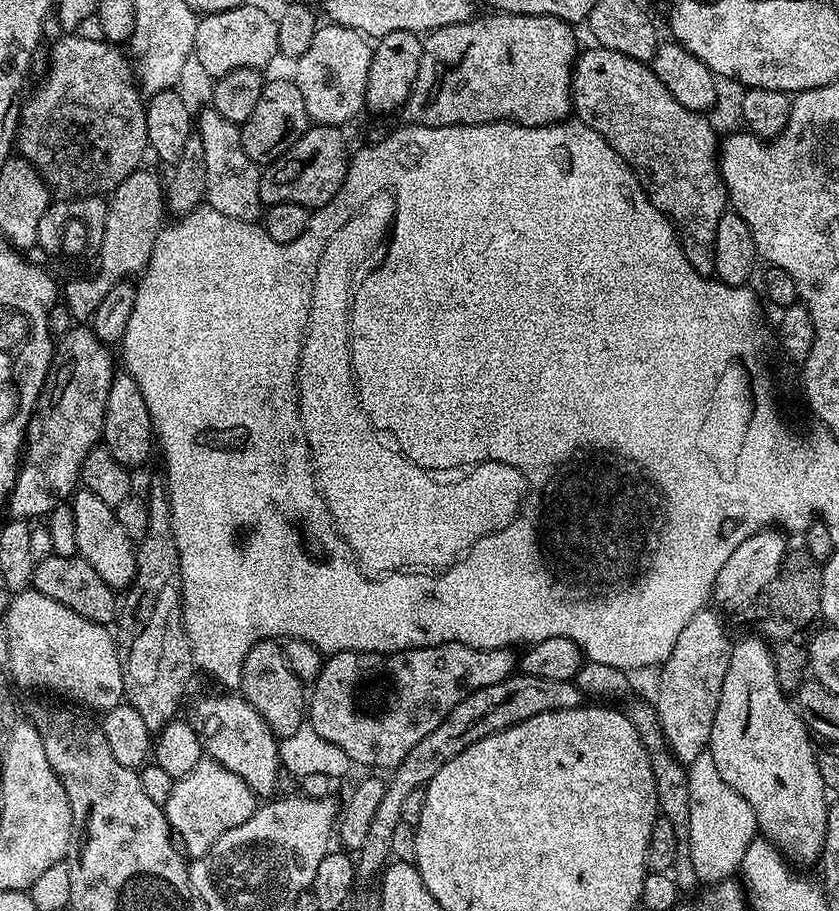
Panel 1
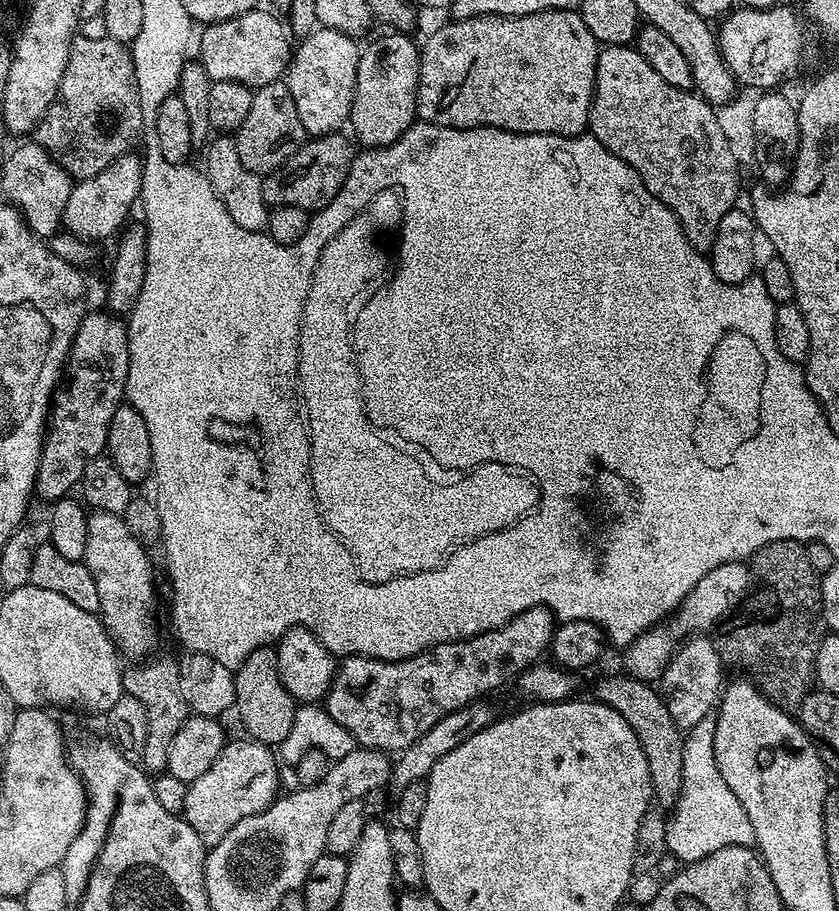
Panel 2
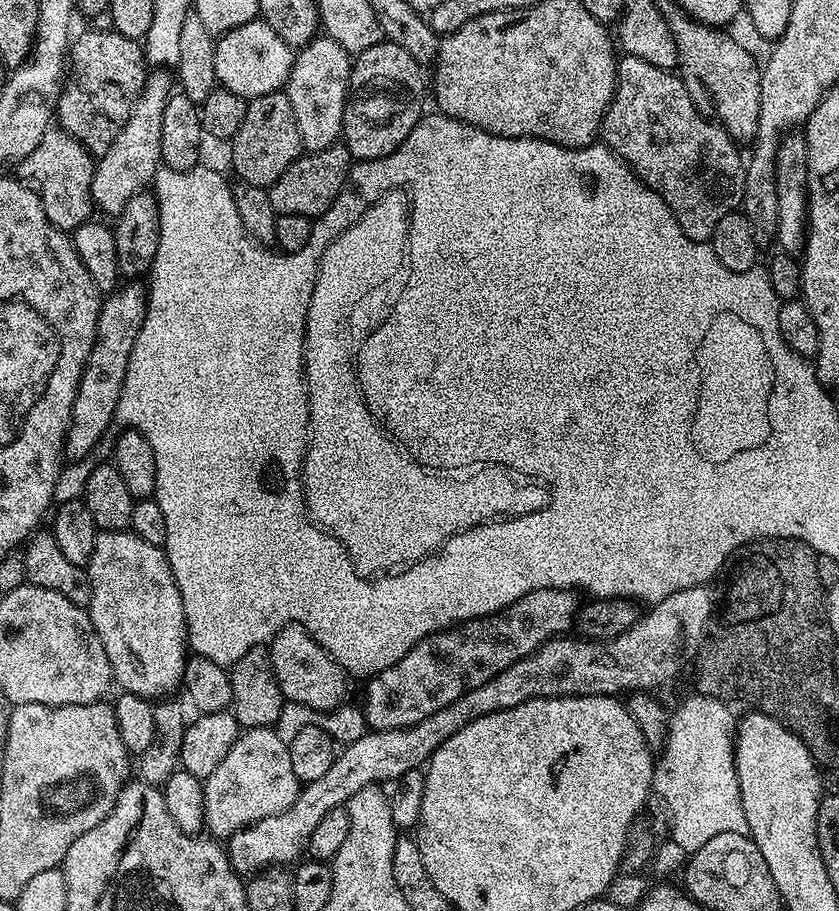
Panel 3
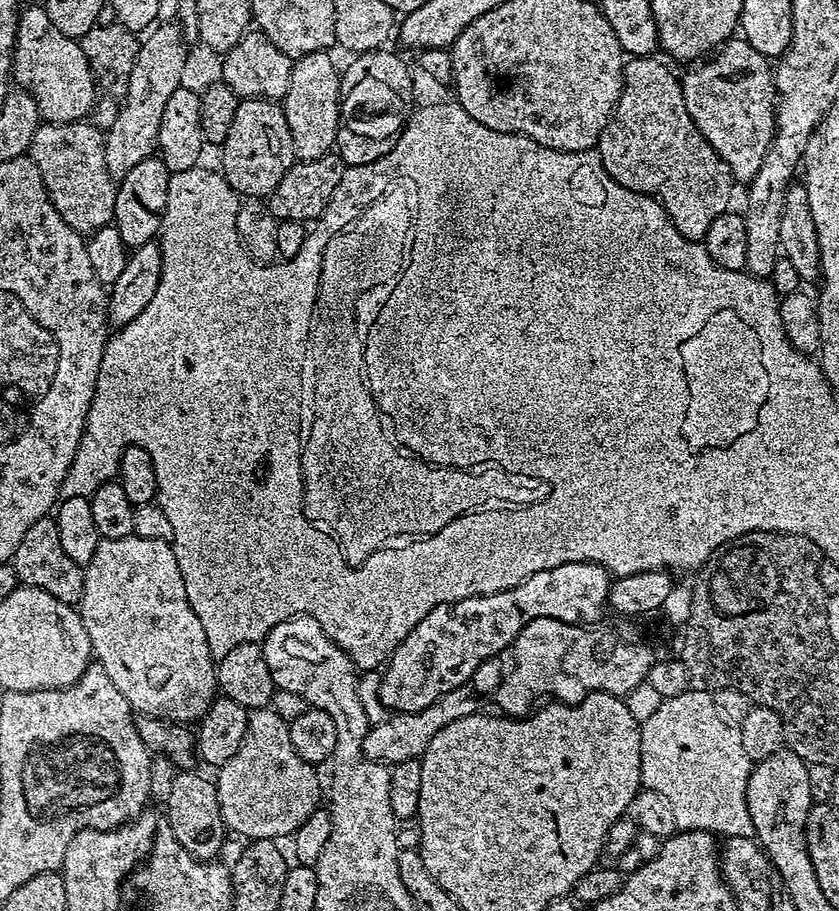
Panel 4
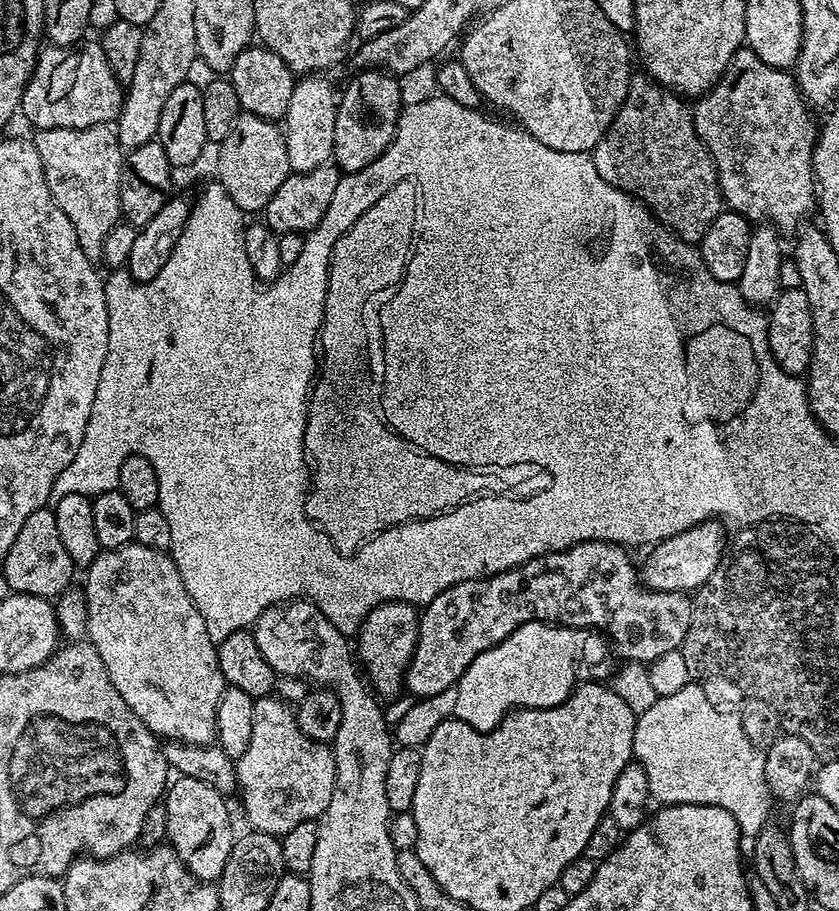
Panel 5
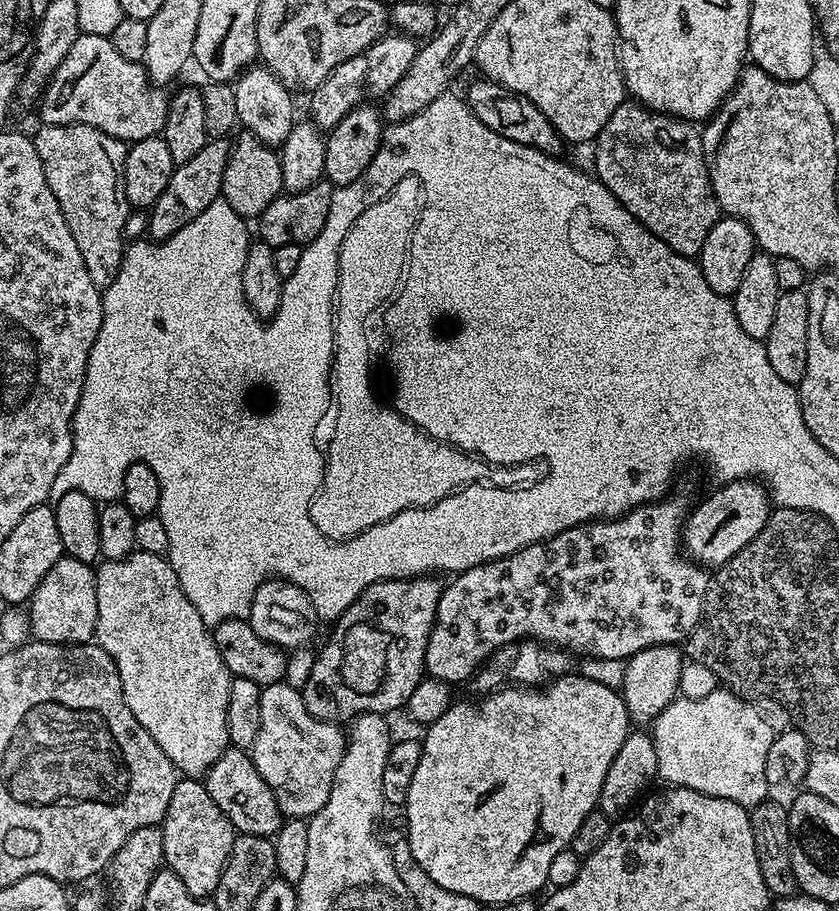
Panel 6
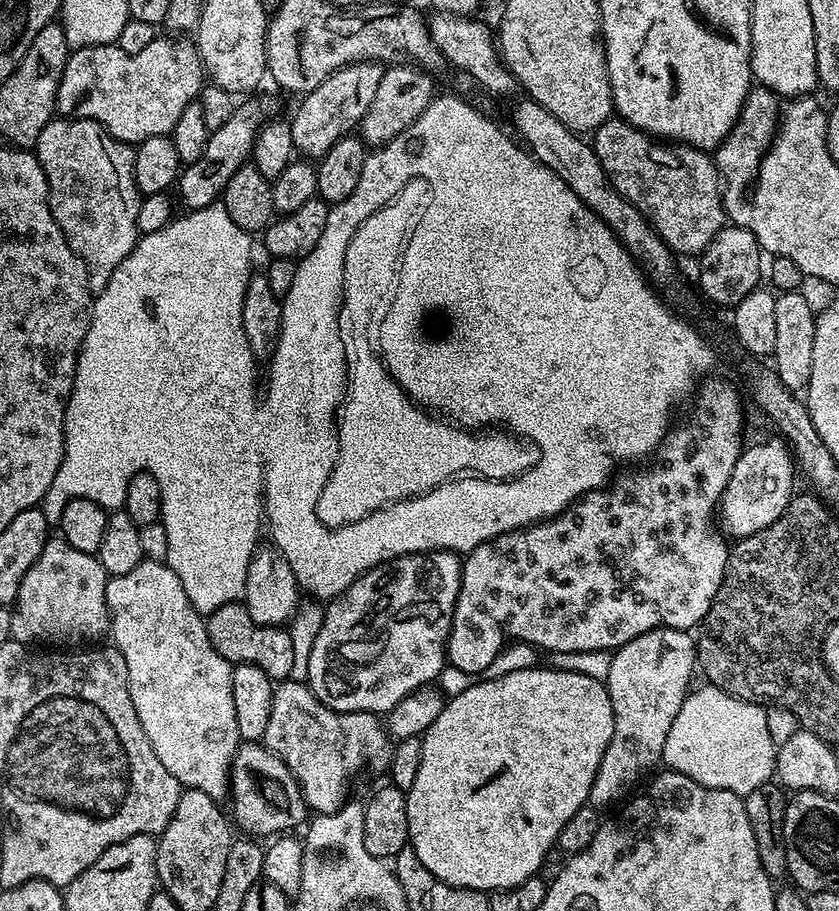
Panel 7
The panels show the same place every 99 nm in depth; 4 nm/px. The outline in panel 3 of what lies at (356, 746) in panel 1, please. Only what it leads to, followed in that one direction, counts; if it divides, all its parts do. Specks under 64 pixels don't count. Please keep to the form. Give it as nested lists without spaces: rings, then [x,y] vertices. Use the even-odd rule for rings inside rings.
[[[533,588],[530,594],[518,598],[518,602],[502,612],[483,616],[481,620],[467,620],[464,624],[422,638],[422,642],[415,644],[406,658],[394,662],[394,666],[382,670],[365,683],[368,685],[364,688],[362,709],[367,727],[381,732],[414,726],[422,722],[422,718],[430,718],[430,714],[442,710],[442,706],[450,706],[450,702],[462,698],[462,694],[482,686],[482,682],[490,682],[490,678],[506,670],[506,666],[518,662],[523,656],[532,655],[548,640],[563,637],[567,633],[564,631],[567,628],[569,631],[574,624],[578,607],[576,596],[575,591],[566,588]]]

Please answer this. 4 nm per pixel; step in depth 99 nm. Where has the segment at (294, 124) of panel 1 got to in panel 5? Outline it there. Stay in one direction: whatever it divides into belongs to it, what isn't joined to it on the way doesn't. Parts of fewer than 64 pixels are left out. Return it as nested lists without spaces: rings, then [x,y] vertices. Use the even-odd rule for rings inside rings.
[[[241,111],[234,130],[218,146],[216,172],[218,183],[234,198],[241,212],[245,214],[263,213],[264,207],[274,198],[278,186],[292,175],[290,154],[286,154],[284,133],[279,123],[258,118],[258,114]]]

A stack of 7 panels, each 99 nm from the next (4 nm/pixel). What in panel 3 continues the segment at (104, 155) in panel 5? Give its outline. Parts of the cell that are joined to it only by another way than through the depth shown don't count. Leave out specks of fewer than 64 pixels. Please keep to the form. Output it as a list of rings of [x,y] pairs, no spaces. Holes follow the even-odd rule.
[[[49,130],[42,135],[38,146],[18,165],[18,176],[25,184],[35,188],[48,221],[71,234],[78,226],[86,223],[94,212],[91,196],[93,167],[92,153],[87,152],[69,132]]]

